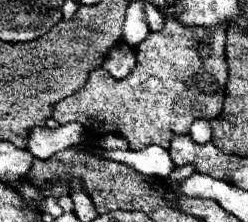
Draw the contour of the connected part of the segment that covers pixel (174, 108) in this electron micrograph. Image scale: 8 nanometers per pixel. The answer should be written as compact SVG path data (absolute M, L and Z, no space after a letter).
M167 18L161 32L151 32L137 46L137 64L125 78L117 80L111 74L107 74L107 70L97 68L93 74L89 74L87 84L79 92L61 100L53 108L53 118L59 124L79 122L83 124L87 134L93 136L117 134L129 142L129 150L141 150L151 144L157 144L167 150L175 134L189 132L191 122L199 118L213 120L223 110L225 84L227 84L225 32L227 26L213 26L211 30L203 30L203 26L179 26L179 22Z

